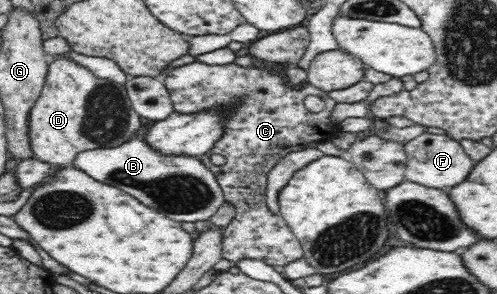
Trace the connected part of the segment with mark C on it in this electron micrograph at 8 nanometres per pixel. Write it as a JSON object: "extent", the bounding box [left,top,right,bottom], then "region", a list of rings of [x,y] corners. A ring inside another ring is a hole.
{"extent":[162,61,341,267],"region":[[[194,61],[190,64],[186,64],[180,67],[170,67],[170,69],[163,75],[162,77],[164,86],[168,89],[168,93],[170,93],[170,100],[172,101],[173,111],[180,114],[194,114],[202,111],[216,111],[216,113],[220,113],[222,115],[222,125],[224,125],[224,132],[220,134],[220,138],[214,142],[214,148],[210,149],[210,154],[222,154],[224,158],[226,158],[226,164],[224,166],[210,166],[210,158],[200,158],[200,163],[204,164],[207,169],[210,169],[212,172],[212,176],[216,177],[216,181],[218,181],[218,185],[222,189],[224,202],[228,203],[229,206],[233,207],[233,210],[236,210],[236,215],[233,216],[233,220],[224,228],[223,230],[223,240],[222,240],[222,256],[226,260],[242,260],[242,258],[251,258],[252,260],[263,260],[269,266],[281,266],[286,267],[289,262],[294,262],[295,260],[300,260],[303,258],[303,249],[300,245],[300,242],[296,239],[296,236],[290,231],[290,228],[286,225],[286,222],[283,220],[281,214],[273,214],[270,211],[270,208],[267,206],[265,202],[265,192],[266,192],[266,180],[268,176],[268,172],[270,172],[271,168],[280,160],[284,158],[287,154],[291,152],[298,152],[304,149],[316,149],[316,145],[322,141],[331,141],[334,137],[338,136],[341,132],[340,126],[338,122],[334,122],[331,119],[332,111],[334,107],[337,105],[337,102],[327,93],[326,91],[320,90],[315,86],[304,82],[296,87],[291,86],[288,82],[286,82],[286,78],[282,76],[282,74],[274,74],[274,72],[270,72],[270,70],[266,70],[266,68],[256,67],[256,65],[252,66],[240,66],[234,62],[225,65],[210,65],[204,64],[204,62]],[[308,94],[315,94],[322,98],[325,102],[325,108],[319,113],[308,112],[304,107],[304,98],[308,96]]]}

